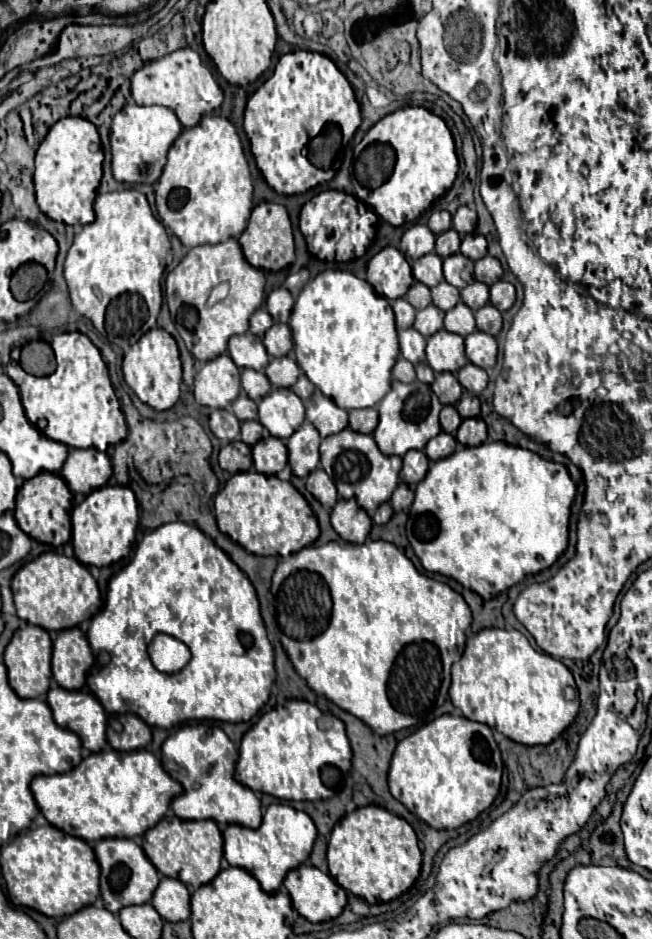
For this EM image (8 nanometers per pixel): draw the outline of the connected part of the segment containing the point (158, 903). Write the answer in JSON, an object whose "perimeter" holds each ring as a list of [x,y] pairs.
{"perimeter":[[[162,878],[152,896],[152,906],[168,922],[182,922],[190,918],[190,892],[174,878]]]}

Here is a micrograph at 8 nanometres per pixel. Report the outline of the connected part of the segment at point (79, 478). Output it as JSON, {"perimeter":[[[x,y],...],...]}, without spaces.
{"perimeter":[[[72,448],[60,470],[60,476],[72,492],[90,494],[92,490],[104,486],[112,474],[110,458],[94,448],[78,450]]]}

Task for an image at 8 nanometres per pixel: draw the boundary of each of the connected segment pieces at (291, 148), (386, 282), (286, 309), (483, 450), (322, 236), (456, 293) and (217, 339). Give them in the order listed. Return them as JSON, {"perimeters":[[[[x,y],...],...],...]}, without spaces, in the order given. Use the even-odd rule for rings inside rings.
{"perimeters":[[[[298,50],[284,54],[276,64],[274,74],[252,94],[244,114],[250,150],[270,188],[284,196],[294,196],[334,178],[336,172],[330,162],[322,162],[318,168],[308,158],[312,138],[330,122],[334,122],[334,132],[346,132],[348,146],[360,126],[360,106],[346,76],[330,58],[318,52]]],[[[386,246],[368,262],[368,282],[380,296],[394,300],[408,292],[414,284],[414,276],[404,254],[392,246]]],[[[276,288],[266,298],[266,310],[274,318],[274,322],[284,322],[286,324],[288,318],[290,318],[292,306],[294,306],[292,294],[286,288]]],[[[484,442],[484,444],[474,446],[474,448],[462,448],[462,450],[454,452],[450,458],[442,458],[442,460],[438,460],[430,466],[426,478],[422,482],[418,482],[418,486],[416,486],[416,498],[414,498],[414,504],[410,506],[410,512],[408,512],[410,518],[408,518],[408,524],[406,524],[406,536],[408,536],[408,542],[414,548],[420,564],[428,572],[438,572],[438,574],[450,576],[456,582],[460,582],[464,588],[470,588],[470,590],[478,592],[482,598],[488,600],[488,598],[508,590],[510,586],[520,582],[524,576],[536,574],[536,572],[552,566],[558,560],[558,556],[566,550],[566,544],[568,544],[568,518],[570,518],[570,506],[572,506],[572,500],[574,500],[574,494],[576,494],[576,484],[562,464],[544,460],[530,450],[510,446],[510,444],[504,444],[504,442],[490,442],[490,444]]],[[[326,190],[308,200],[300,212],[300,232],[306,238],[308,252],[324,262],[346,262],[364,254],[376,234],[378,216],[352,194]]],[[[440,282],[430,292],[432,292],[432,304],[438,306],[440,310],[444,310],[444,312],[450,310],[450,308],[454,308],[460,302],[460,290],[454,288],[448,282]]],[[[234,238],[214,246],[204,244],[192,248],[184,260],[168,272],[164,280],[164,296],[176,330],[196,360],[208,362],[224,354],[230,336],[248,332],[248,320],[264,300],[264,282],[264,272],[246,262],[240,244]],[[220,282],[230,284],[230,294],[216,304],[208,304],[212,288]]]]}

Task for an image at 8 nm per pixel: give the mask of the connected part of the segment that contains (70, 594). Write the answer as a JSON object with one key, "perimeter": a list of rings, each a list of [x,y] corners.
{"perimeter":[[[44,552],[24,564],[12,578],[12,594],[18,618],[44,630],[66,630],[88,620],[102,608],[96,580],[84,564],[56,552]]]}

